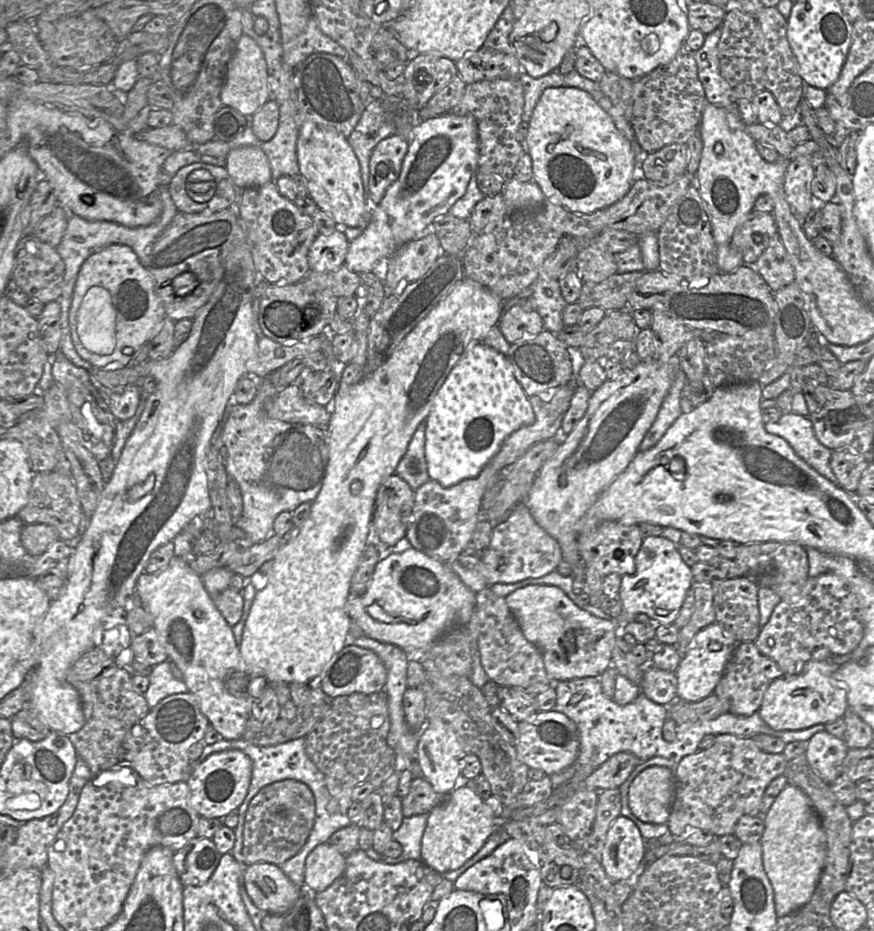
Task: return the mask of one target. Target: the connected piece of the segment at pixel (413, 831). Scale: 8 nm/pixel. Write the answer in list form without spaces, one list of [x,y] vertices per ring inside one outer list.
[[[429,814],[404,817],[401,826],[393,832],[392,839],[402,846],[402,853],[397,858],[387,858],[377,853],[372,847],[366,852],[374,861],[398,864],[409,859],[421,860],[421,841]]]

